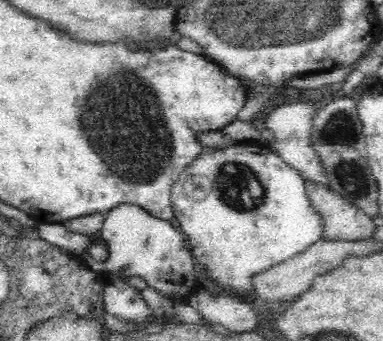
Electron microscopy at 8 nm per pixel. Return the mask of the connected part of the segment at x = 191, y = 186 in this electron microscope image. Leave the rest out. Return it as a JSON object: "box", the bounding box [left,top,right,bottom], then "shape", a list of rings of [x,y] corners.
{"box":[171,143,323,297],"shape":[[[238,143],[236,146],[217,148],[211,154],[200,154],[182,170],[171,192],[173,221],[185,234],[186,244],[199,269],[224,291],[234,293],[236,297],[254,291],[252,275],[302,253],[323,239],[323,221],[312,207],[303,177],[265,144]]]}

